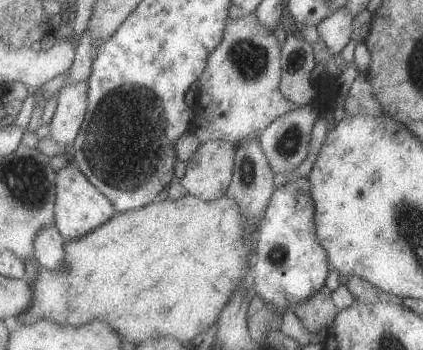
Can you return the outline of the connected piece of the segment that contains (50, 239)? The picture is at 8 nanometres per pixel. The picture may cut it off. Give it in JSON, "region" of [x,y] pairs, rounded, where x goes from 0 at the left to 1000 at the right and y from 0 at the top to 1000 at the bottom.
{"region":[[[128,634],[109,643],[80,683],[80,734],[104,769],[137,769],[151,740],[151,689]]]}

